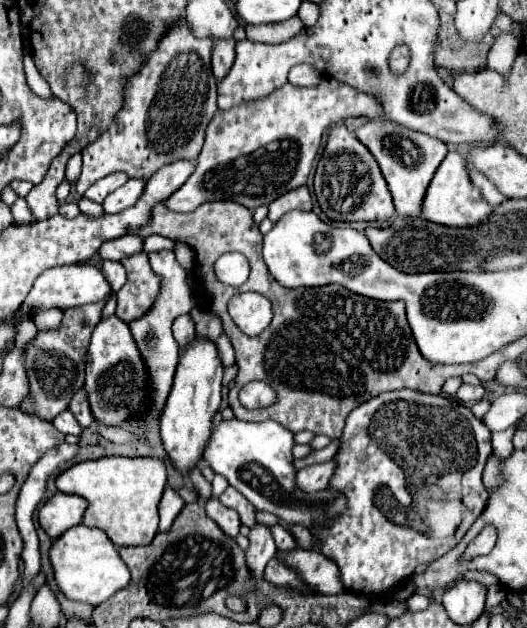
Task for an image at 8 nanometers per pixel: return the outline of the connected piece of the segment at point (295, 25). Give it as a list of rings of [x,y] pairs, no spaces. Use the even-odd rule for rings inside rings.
[[[291,17],[291,19],[283,21],[283,23],[269,23],[269,25],[257,25],[257,27],[245,25],[247,39],[259,41],[259,43],[269,43],[269,45],[289,41],[301,29],[303,29],[303,23],[301,23],[299,17]]]

